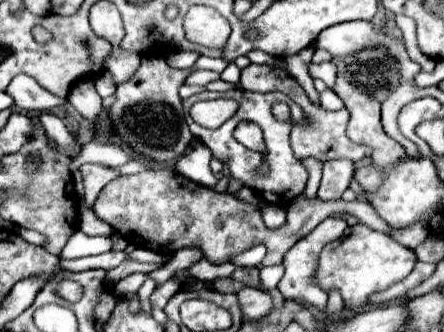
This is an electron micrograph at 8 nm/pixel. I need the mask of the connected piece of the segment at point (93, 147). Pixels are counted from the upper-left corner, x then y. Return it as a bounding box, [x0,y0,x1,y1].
[69,142,133,172]

